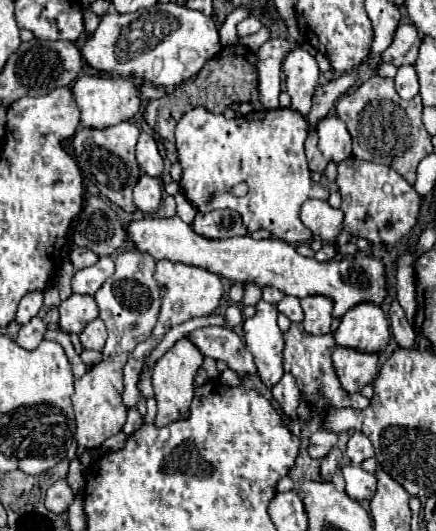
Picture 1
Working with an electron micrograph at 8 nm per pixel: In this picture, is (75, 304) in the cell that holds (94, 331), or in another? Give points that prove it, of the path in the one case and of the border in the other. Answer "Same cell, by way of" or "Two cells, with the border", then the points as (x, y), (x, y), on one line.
Two cells, with the border (77, 338), (79, 334), (84, 330), (84, 327), (86, 327), (86, 325), (90, 323), (90, 321), (99, 318)

